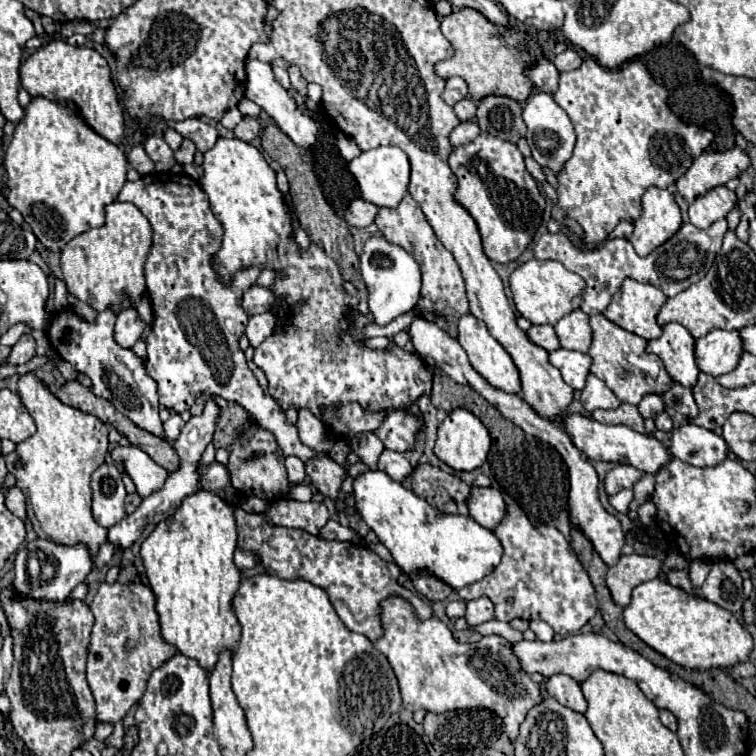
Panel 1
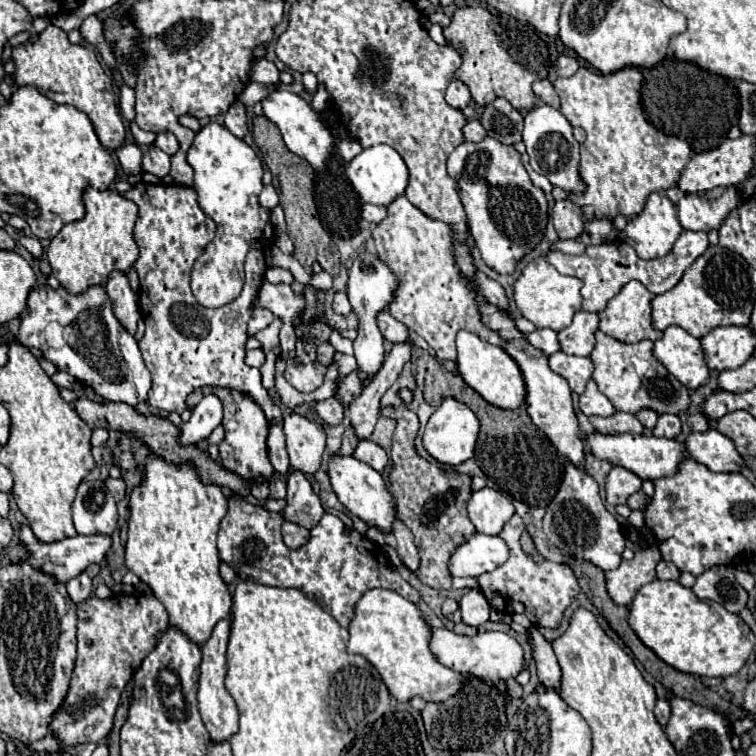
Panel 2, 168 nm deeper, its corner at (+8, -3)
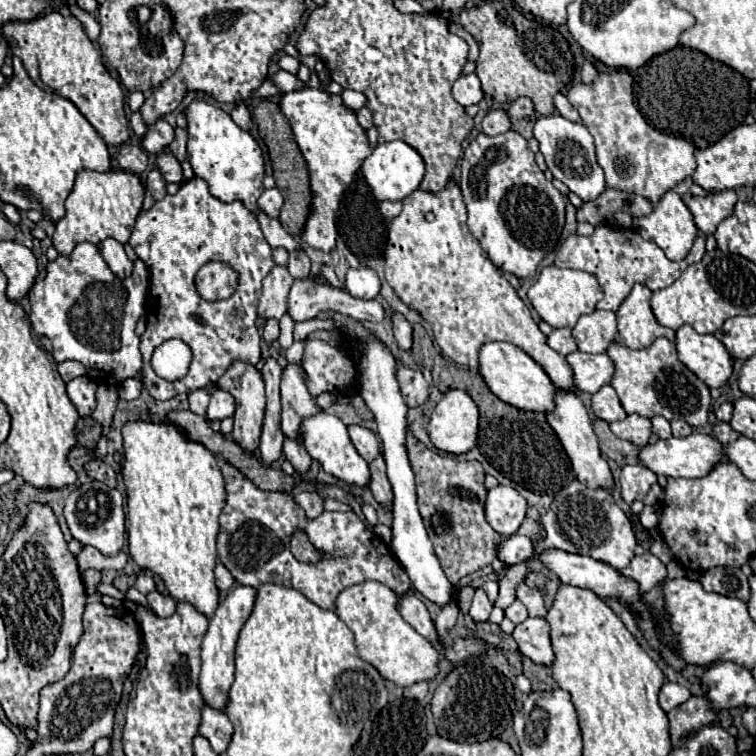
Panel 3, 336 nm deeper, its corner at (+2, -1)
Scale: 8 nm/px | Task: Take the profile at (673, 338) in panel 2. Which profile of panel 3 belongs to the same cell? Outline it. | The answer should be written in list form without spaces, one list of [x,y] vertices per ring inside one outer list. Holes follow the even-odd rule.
[[[691,325],[677,331],[679,359],[709,387],[723,387],[733,373],[735,359],[715,335],[701,335]]]

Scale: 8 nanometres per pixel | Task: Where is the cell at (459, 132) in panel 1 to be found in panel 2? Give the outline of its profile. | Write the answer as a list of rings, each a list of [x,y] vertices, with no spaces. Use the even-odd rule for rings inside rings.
[[[471,119],[463,127],[463,137],[465,137],[465,141],[481,141],[485,137],[485,129],[481,127],[481,123],[477,119]]]

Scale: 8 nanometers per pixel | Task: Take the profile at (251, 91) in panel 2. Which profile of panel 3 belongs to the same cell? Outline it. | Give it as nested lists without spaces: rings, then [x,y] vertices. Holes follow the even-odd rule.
[[[285,71],[275,73],[273,75],[273,81],[281,89],[281,93],[289,93],[289,91],[295,91],[295,89],[303,89],[305,87],[305,83],[299,81],[297,75],[291,75],[291,73],[285,73]]]

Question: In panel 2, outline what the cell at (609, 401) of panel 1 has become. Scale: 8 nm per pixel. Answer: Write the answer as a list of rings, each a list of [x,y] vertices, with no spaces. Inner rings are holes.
[[[589,381],[585,387],[585,393],[579,397],[579,409],[591,417],[591,415],[601,415],[601,417],[609,417],[615,413],[615,407],[611,405],[611,401],[597,389],[595,381]]]

